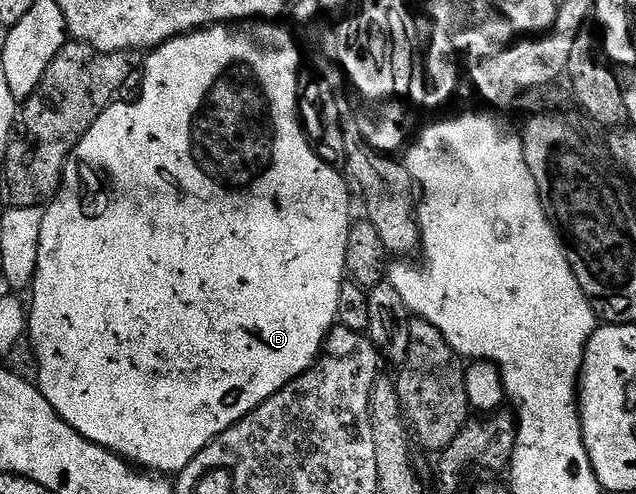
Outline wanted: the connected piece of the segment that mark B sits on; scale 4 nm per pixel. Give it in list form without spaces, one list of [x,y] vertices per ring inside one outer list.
[[[251,22],[246,26],[212,26],[202,30],[187,33],[186,36],[175,36],[169,42],[165,42],[159,48],[150,53],[147,65],[143,68],[143,93],[139,96],[136,104],[119,104],[112,102],[109,107],[93,122],[93,126],[79,139],[77,147],[71,151],[71,157],[63,167],[63,180],[59,184],[59,190],[54,200],[46,205],[43,221],[41,222],[41,242],[37,250],[37,270],[35,282],[29,289],[29,340],[35,347],[35,360],[39,363],[39,380],[37,387],[43,393],[43,397],[57,410],[57,414],[77,434],[81,434],[89,442],[97,446],[116,452],[124,460],[151,474],[178,474],[197,458],[205,446],[209,446],[225,430],[229,430],[241,418],[245,418],[261,402],[273,398],[273,394],[280,392],[289,382],[296,380],[301,374],[305,374],[315,365],[319,353],[323,351],[323,343],[327,335],[337,324],[337,298],[341,294],[341,286],[345,282],[347,263],[345,262],[345,250],[349,246],[349,230],[353,223],[351,216],[351,192],[344,173],[338,167],[326,164],[316,154],[303,132],[303,125],[299,123],[299,48],[295,40],[280,25],[275,22]]]

